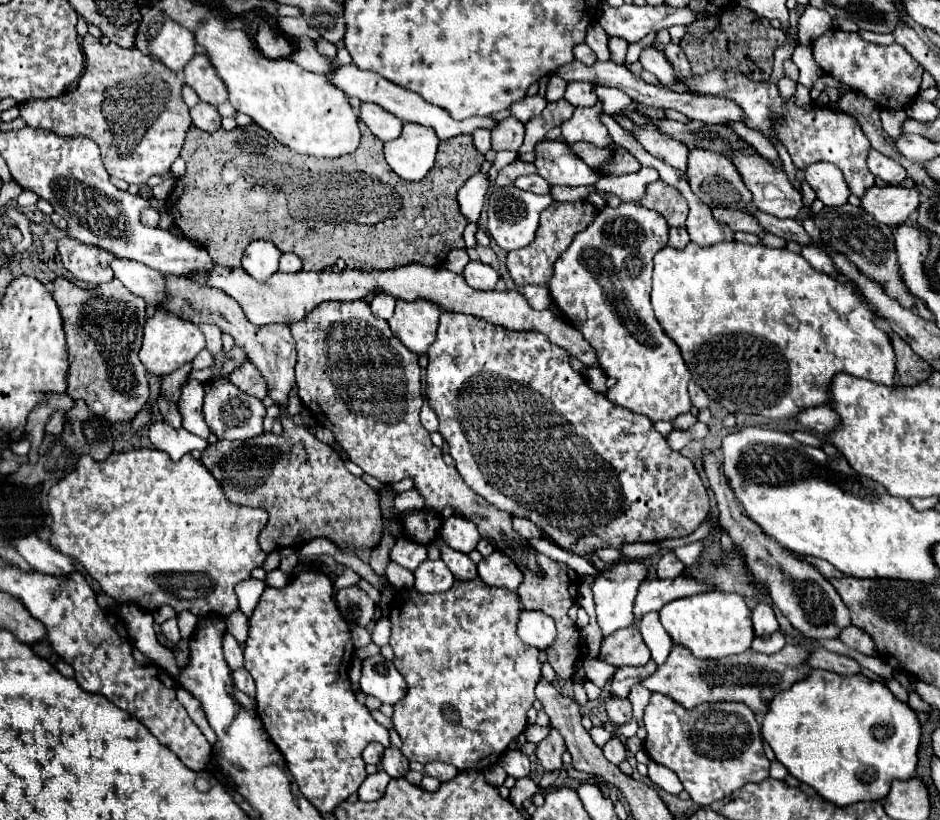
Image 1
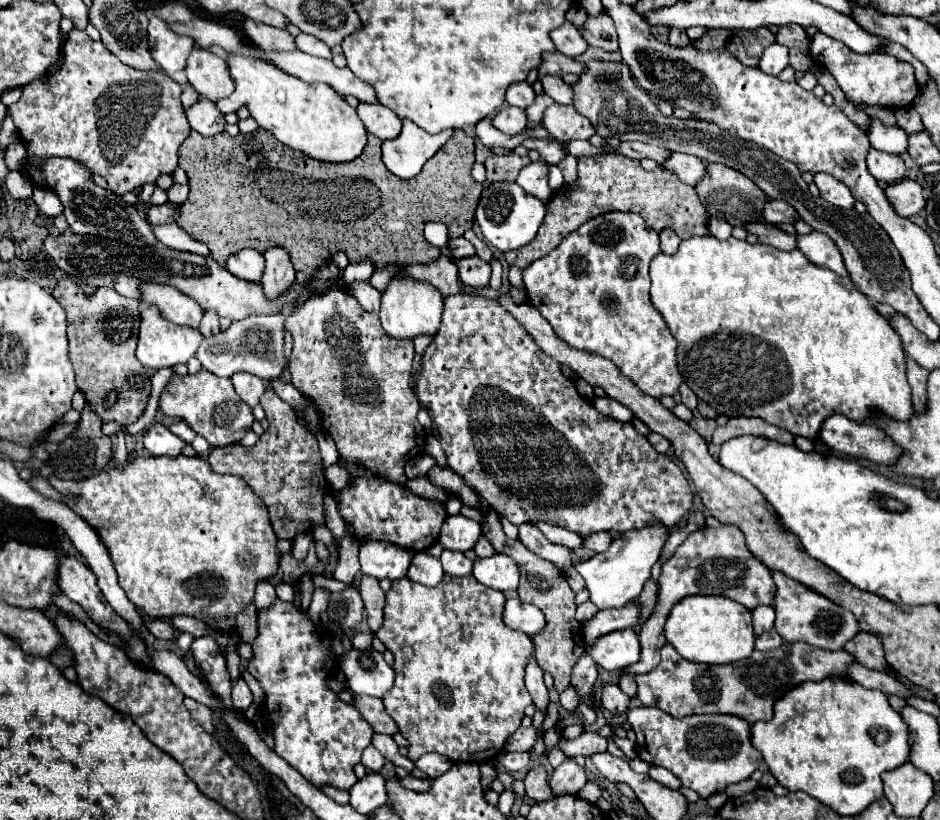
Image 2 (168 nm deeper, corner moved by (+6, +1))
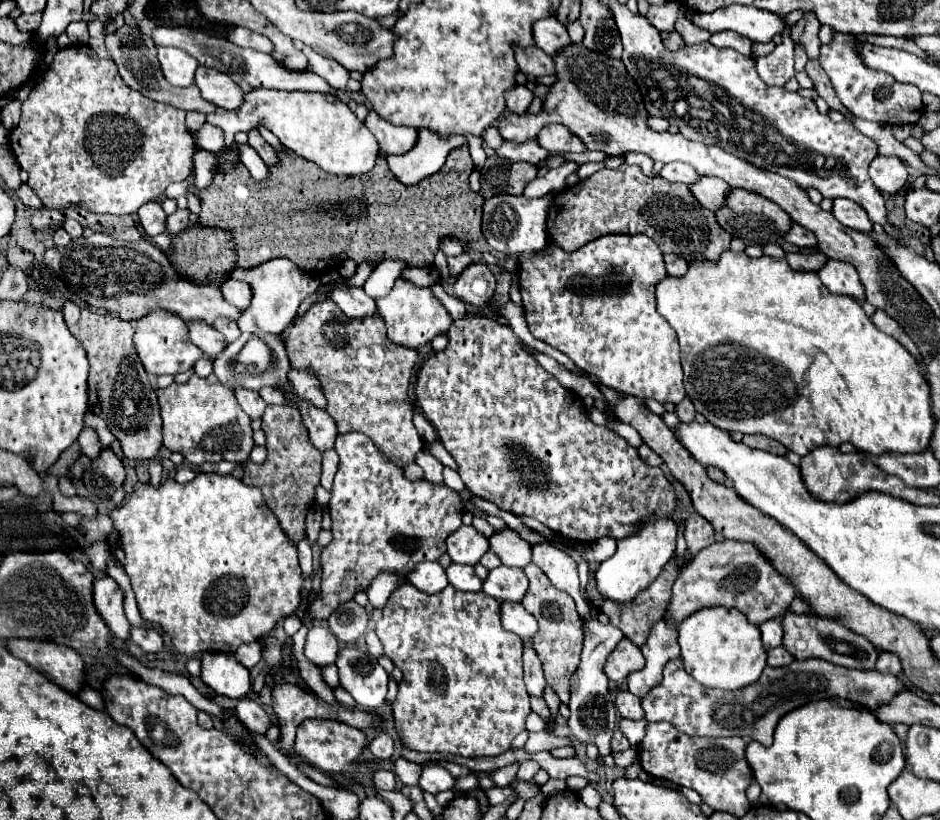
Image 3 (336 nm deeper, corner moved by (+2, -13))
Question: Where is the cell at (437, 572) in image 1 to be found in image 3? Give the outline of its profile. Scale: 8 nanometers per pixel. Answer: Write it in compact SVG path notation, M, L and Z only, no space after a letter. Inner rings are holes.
M438 561L434 563L418 563L416 569L408 575L408 581L424 593L440 593L446 585L446 571L440 567Z

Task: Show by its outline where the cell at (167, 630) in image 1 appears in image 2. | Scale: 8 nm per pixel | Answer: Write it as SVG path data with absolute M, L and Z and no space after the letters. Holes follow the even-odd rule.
M152 619L146 623L146 629L156 637L156 639L172 639L174 629L168 619Z

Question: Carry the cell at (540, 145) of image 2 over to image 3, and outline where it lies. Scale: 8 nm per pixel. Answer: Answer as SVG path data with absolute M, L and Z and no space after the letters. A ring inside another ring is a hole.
M530 139L528 143L504 141L496 153L498 153L498 157L504 157L508 161L526 161L532 165L536 165L548 157L548 151L544 151L544 147L540 147L540 143L536 139Z

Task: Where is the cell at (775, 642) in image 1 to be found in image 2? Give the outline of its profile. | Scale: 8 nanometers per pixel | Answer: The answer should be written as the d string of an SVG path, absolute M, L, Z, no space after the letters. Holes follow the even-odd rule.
M772 629L772 631L766 631L762 633L758 639L756 639L756 649L758 651L768 651L768 649L776 649L782 645L782 637Z

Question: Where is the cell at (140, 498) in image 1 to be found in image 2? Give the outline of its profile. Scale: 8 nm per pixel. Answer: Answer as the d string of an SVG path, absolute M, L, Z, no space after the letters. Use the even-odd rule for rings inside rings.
M138 457L130 463L126 463L124 467L114 467L110 471L100 471L98 475L86 479L86 481L62 481L56 477L48 477L50 485L56 487L62 495L66 495L66 505L70 505L70 509L74 509L80 517L84 517L100 535L102 543L106 545L112 561L114 561L114 569L118 573L118 583L120 587L126 591L128 599L142 609L146 615L150 617L158 617L158 619L168 619L172 615L190 615L202 623L206 623L210 629L216 629L220 633L232 633L236 627L236 615L248 607L254 601L254 589L260 581L270 579L276 575L278 565L280 565L280 553L278 553L278 537L272 531L270 519L268 519L268 509L264 505L264 501L252 491L252 487L238 475L220 475L214 473L210 469L210 465L200 459L200 457Z

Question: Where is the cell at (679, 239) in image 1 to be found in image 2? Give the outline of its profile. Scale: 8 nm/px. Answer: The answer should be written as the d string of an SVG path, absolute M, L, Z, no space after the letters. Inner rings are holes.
M672 229L660 231L660 251L662 251L662 253L672 255L672 253L676 253L678 245L680 245L680 237L678 237Z

